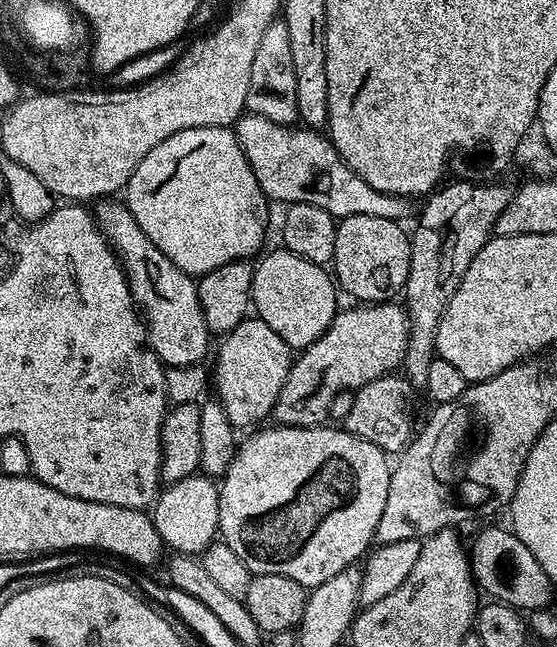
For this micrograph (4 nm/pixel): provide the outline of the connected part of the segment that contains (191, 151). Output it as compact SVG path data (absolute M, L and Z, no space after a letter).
M231 127L191 128L170 134L138 162L128 179L126 195L130 214L146 238L187 276L205 276L218 266L255 257L265 247L270 201L258 186Z

